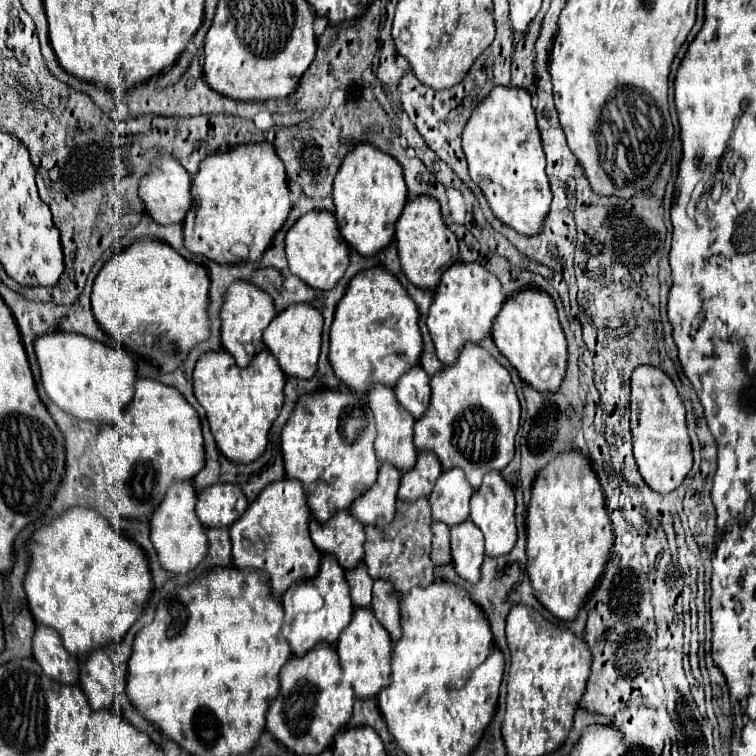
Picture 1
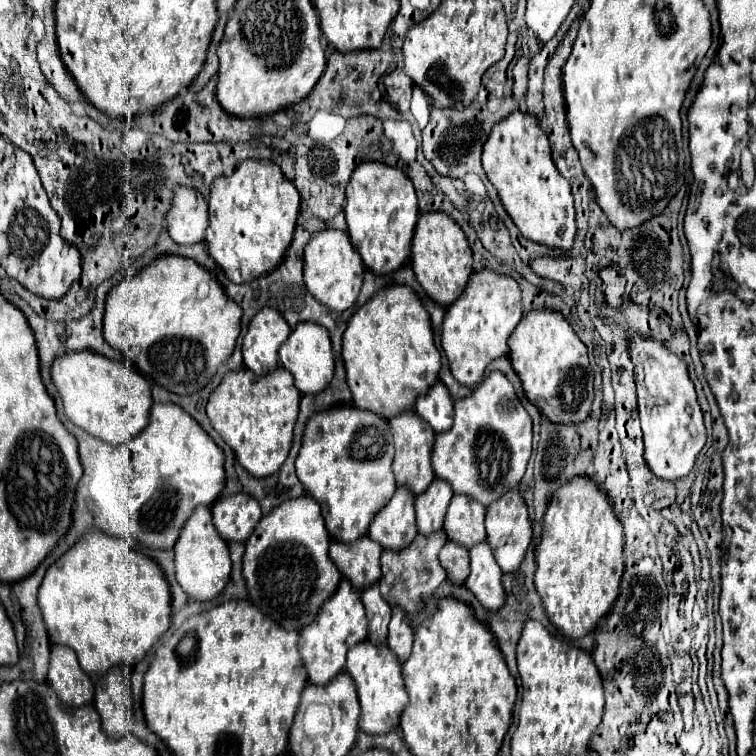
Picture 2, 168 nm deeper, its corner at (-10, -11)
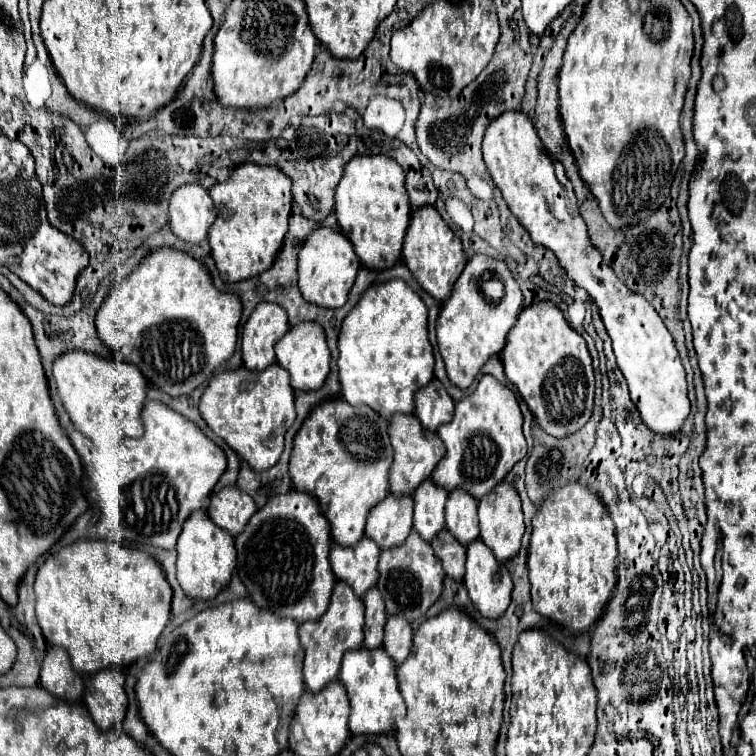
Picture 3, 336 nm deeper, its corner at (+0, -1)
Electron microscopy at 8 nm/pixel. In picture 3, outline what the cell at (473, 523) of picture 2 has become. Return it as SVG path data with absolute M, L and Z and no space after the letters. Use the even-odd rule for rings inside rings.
M454 489L446 501L446 529L462 543L468 545L470 541L478 539L478 501L462 489Z

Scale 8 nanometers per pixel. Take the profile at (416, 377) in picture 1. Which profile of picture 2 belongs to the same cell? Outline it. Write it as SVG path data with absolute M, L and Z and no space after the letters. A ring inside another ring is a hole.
M436 383L426 397L416 401L416 413L432 425L436 433L448 431L454 419L454 401L444 383Z

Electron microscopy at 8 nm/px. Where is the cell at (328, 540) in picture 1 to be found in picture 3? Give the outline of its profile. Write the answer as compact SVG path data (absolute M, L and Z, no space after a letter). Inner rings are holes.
M362 537L354 547L342 547L338 543L330 545L334 575L348 583L358 597L362 597L378 581L378 555L378 545L368 537Z

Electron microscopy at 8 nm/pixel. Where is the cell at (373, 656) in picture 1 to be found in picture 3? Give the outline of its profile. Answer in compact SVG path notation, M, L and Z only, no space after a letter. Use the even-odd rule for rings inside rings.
M354 649L346 651L340 669L340 681L350 697L350 731L352 735L368 735L368 733L388 733L394 727L394 719L404 715L406 705L398 689L396 681L396 663L390 655L378 649Z

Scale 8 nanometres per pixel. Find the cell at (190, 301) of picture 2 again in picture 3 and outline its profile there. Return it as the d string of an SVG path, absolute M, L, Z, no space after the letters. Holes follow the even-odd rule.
M160 247L160 249L152 251L150 255L146 255L146 257L140 261L140 265L138 265L130 275L126 275L124 279L120 279L120 281L116 281L116 283L110 285L108 295L106 295L106 301L102 303L102 307L100 307L98 313L96 313L96 329L98 329L98 337L100 337L112 351L120 353L120 355L124 357L124 361L128 361L128 363L132 363L132 365L138 365L138 369L142 371L142 375L146 377L146 381L148 381L150 385L156 385L160 391L168 393L170 397L180 397L180 395L190 395L220 363L224 363L226 359L232 357L232 353L234 353L234 349L236 349L236 341L238 341L238 321L240 321L240 315L242 315L242 303L240 303L238 295L218 291L218 289L214 287L210 275L208 275L208 271L206 271L206 267L204 267L198 259L194 259L192 255L188 255L188 253L180 251L180 249Z

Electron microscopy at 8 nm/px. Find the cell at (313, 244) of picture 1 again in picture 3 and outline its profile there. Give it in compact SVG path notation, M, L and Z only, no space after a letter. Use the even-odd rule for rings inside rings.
M318 227L310 237L306 237L300 255L298 255L298 287L306 301L316 303L320 307L338 309L346 303L348 291L354 285L356 273L360 267L360 259L354 253L350 239L340 229Z

